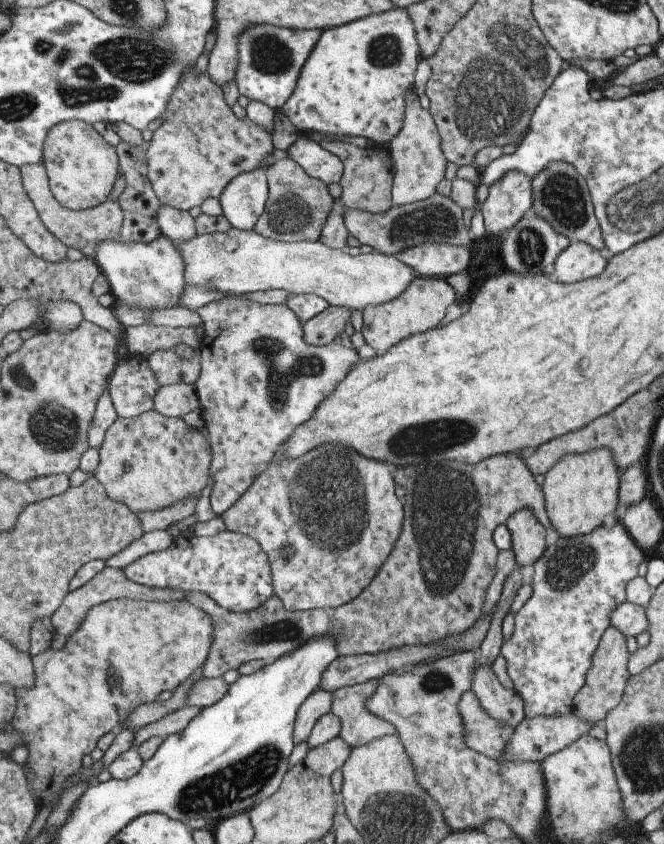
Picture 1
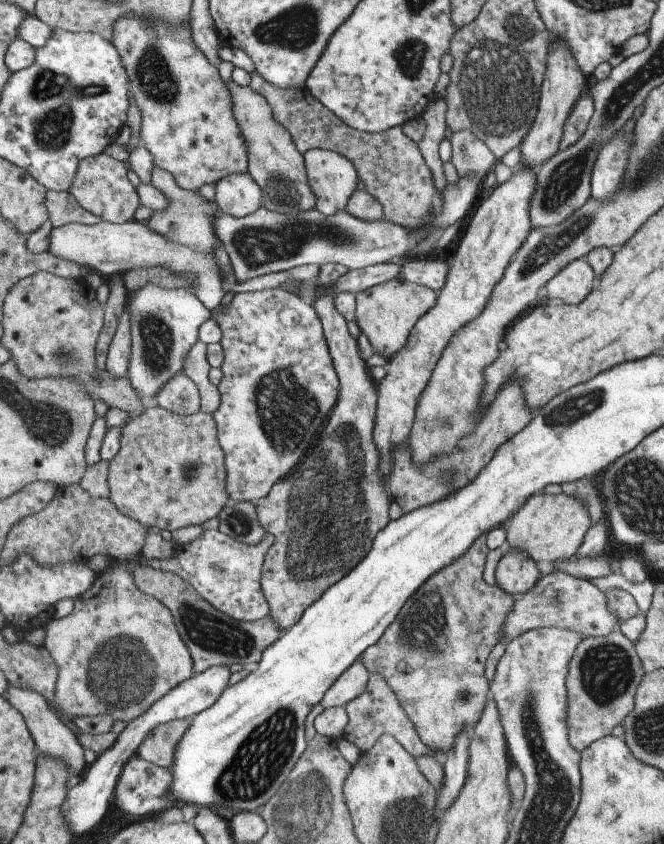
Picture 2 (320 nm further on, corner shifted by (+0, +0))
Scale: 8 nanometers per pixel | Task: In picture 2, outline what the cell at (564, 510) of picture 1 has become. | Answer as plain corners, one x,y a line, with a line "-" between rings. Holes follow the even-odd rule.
562,492
557,495
537,494
530,496
505,523
505,545
509,550
527,553
535,563
546,567
573,558
589,527
586,508
573,497

